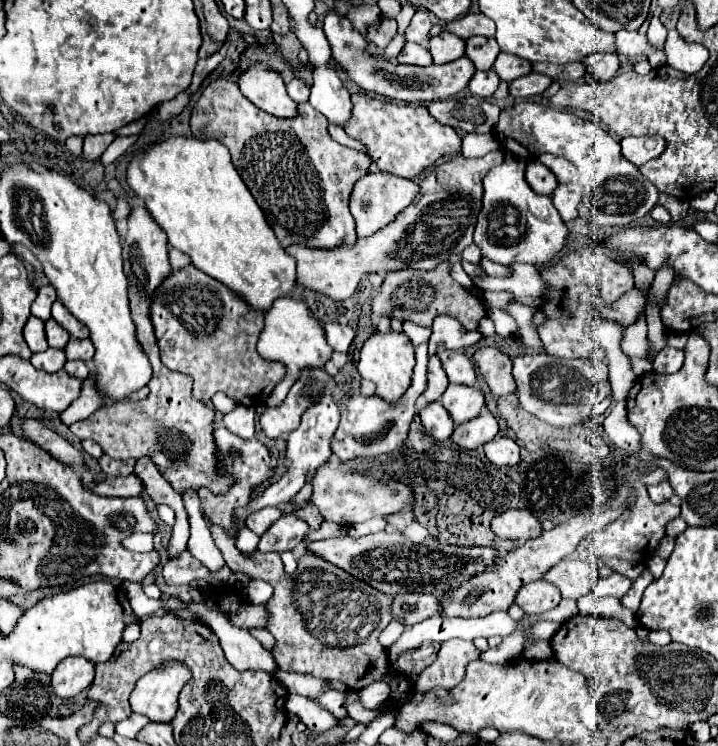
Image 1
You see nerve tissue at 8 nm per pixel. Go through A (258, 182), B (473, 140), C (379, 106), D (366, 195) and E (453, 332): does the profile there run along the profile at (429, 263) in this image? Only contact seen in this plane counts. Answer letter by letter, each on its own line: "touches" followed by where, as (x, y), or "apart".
A: touches (321, 247)
B: touches (478, 156)
C: touches (442, 159)
D: touches (396, 216)
E: apart

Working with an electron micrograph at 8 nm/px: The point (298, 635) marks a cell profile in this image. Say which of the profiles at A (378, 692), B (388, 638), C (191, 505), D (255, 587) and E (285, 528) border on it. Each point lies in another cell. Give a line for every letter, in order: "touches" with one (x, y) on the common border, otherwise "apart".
A: touches (389, 691)
B: touches (380, 634)
C: touches (216, 544)
D: touches (268, 583)
E: touches (269, 551)

